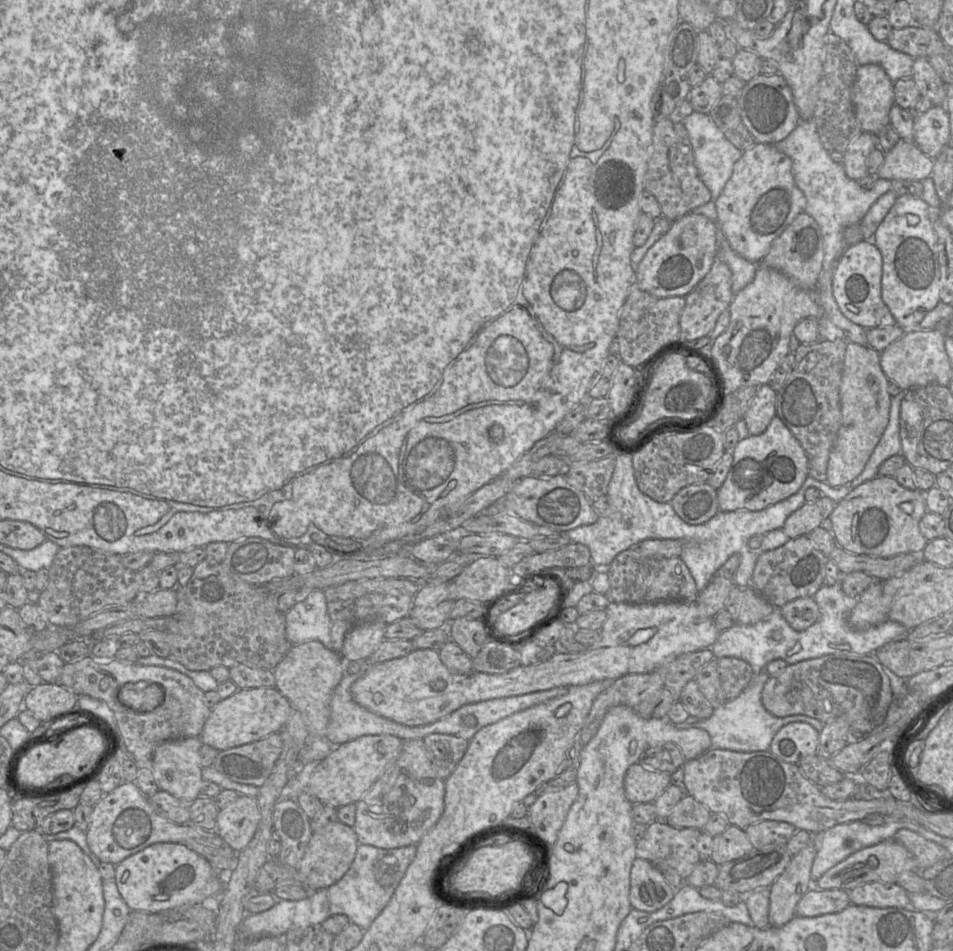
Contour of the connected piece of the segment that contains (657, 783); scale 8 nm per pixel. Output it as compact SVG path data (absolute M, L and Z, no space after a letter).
M632 764L624 777L624 790L632 803L651 803L672 783L671 774L642 765Z

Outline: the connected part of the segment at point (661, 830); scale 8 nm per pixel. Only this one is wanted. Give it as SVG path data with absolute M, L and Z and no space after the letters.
M656 820L648 824L643 836L637 839L636 856L654 866L668 866L685 879L701 861L697 850L700 831Z

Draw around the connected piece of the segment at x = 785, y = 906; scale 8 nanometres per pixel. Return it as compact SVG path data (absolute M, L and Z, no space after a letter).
M811 842L793 855L785 871L770 886L769 924L780 928L793 919L796 906L810 889L816 889L811 879L811 868L816 856Z

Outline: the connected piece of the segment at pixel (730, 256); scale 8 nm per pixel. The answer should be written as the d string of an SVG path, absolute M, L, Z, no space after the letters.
M721 236L716 259L721 260L729 267L731 288L735 294L753 280L758 269L758 263L750 262L736 254Z

